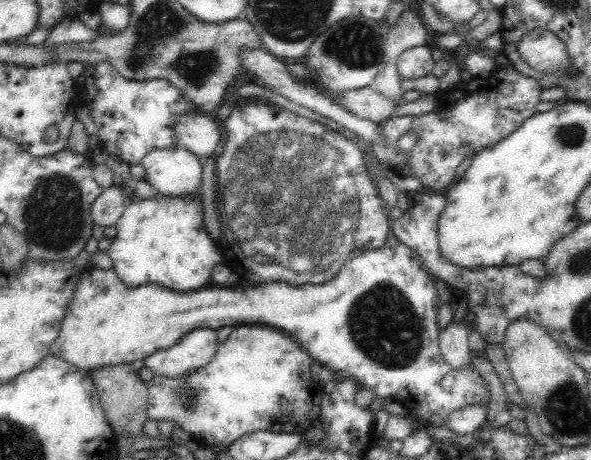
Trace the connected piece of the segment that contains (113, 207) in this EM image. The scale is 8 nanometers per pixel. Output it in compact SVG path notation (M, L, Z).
M115 185L103 189L98 198L95 198L91 204L91 216L94 223L104 227L113 226L123 214L129 198L128 191Z

